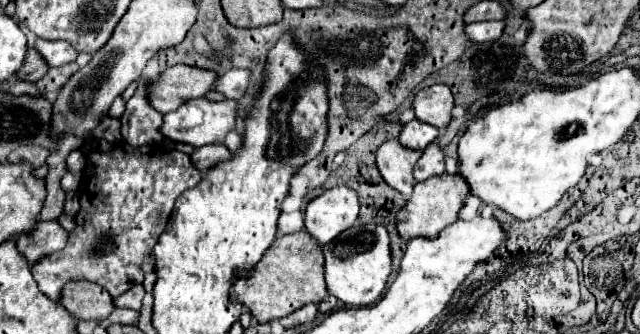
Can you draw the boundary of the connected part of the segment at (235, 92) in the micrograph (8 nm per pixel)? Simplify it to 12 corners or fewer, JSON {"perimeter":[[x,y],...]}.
{"perimeter":[[226,70],[214,90],[238,100],[250,80],[250,70]]}

